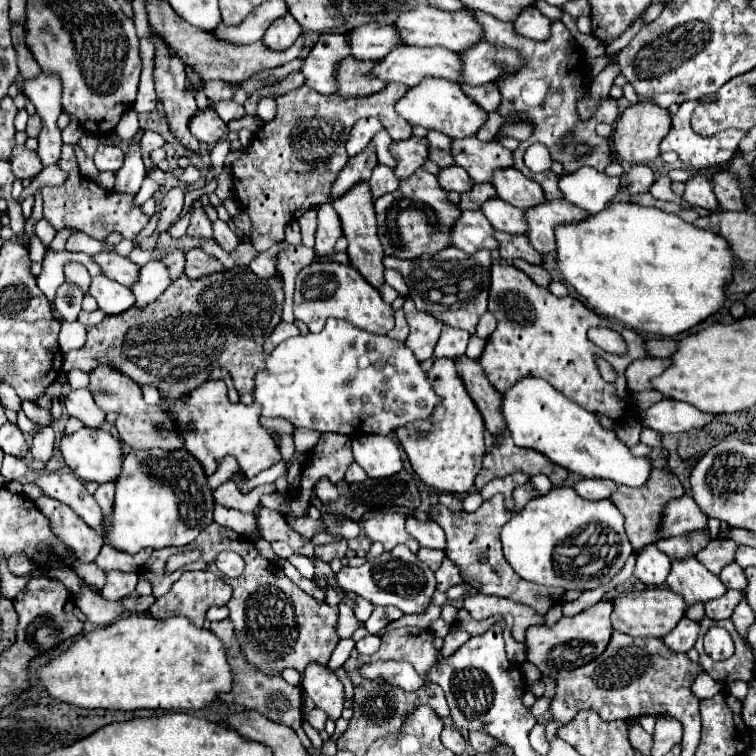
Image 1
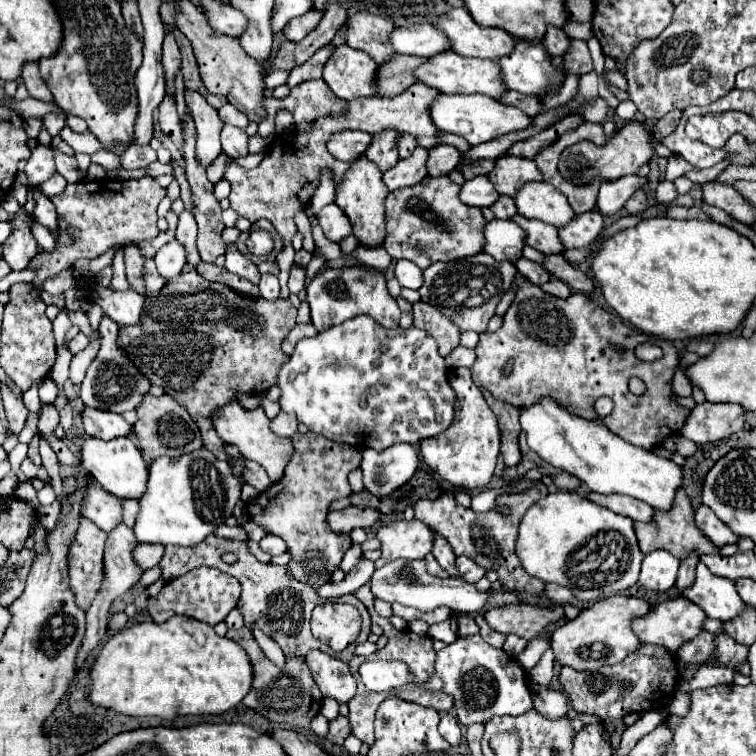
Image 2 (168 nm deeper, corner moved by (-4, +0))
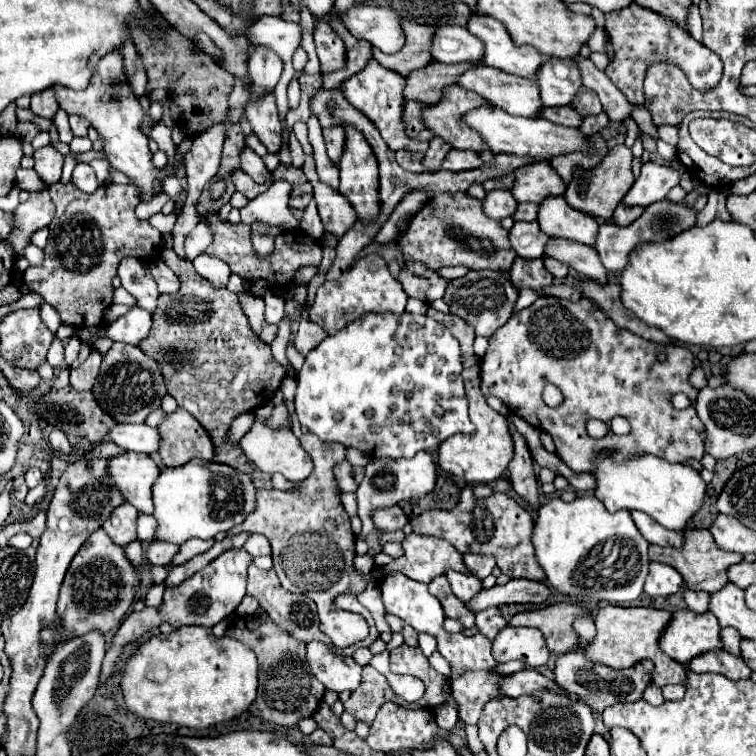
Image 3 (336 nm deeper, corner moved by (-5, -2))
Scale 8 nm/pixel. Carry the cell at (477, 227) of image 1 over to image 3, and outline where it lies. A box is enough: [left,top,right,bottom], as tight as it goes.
[509,221,549,259]

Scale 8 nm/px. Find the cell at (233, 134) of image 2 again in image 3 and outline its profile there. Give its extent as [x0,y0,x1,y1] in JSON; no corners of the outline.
[241,149,273,183]

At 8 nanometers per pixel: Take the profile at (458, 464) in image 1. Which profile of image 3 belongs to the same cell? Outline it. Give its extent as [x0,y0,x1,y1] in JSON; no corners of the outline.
[439,367,513,483]

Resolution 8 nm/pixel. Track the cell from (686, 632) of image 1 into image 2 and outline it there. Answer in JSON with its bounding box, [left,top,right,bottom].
[678,631,712,663]

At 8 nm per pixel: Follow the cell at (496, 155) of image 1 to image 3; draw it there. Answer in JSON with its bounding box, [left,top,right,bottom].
[511,161,567,203]

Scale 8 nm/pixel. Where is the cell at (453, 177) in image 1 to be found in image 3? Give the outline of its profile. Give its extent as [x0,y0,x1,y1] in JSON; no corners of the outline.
[483,191,517,221]

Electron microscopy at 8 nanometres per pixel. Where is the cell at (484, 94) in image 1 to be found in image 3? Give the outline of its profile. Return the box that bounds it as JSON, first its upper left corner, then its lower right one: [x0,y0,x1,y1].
[543,105,583,127]

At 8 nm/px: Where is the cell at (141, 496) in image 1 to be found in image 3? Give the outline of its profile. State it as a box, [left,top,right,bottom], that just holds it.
[153,459,255,545]

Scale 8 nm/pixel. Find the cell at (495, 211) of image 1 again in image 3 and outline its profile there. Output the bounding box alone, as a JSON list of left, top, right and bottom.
[545,237,607,285]

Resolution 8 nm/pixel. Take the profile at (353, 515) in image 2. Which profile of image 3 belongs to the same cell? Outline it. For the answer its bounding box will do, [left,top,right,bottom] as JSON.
[373,505,409,531]

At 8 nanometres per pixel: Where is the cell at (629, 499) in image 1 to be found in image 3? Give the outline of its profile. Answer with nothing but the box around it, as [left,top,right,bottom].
[649,527,743,593]

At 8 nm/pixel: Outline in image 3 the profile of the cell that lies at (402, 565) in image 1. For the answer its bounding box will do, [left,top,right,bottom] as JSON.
[467,579,551,613]

